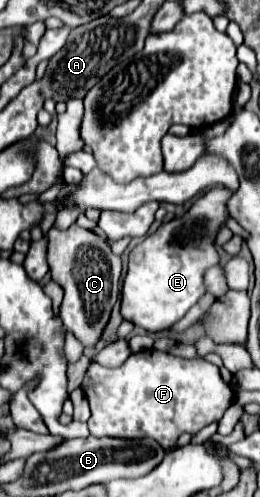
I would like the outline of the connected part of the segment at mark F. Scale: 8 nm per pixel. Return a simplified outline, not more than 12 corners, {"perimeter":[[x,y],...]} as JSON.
{"perimeter":[[161,351],[91,361],[93,437],[171,449],[233,403],[219,367]]}

